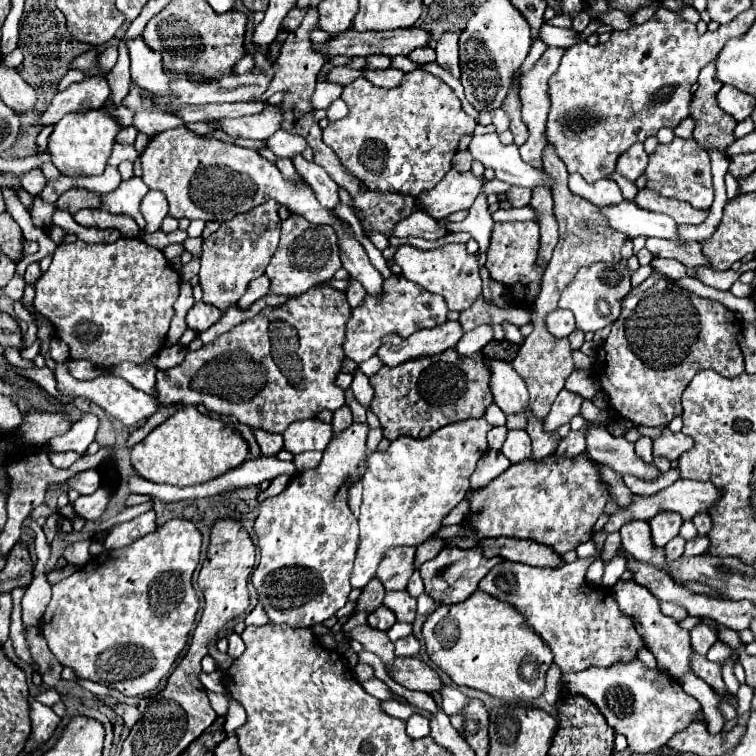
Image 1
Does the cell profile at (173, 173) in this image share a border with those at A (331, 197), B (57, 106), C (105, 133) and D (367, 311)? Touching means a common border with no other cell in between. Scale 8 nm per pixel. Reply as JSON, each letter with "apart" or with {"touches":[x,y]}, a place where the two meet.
{"A":{"touches":[316,197]},"B":"apart","C":"apart","D":{"touches":[379,292]}}

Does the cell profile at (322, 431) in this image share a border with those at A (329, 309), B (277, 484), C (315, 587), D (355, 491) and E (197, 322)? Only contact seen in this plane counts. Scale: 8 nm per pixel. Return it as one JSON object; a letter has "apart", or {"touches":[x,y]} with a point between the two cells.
{"A":{"touches":[296,421]},"B":"apart","C":{"touches":[329,442]},"D":"apart","E":"apart"}

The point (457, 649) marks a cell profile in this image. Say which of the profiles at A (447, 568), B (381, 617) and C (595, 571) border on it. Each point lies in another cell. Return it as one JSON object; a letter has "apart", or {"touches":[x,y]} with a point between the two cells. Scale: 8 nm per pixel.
{"A":{"touches":[460,601]},"B":"apart","C":"apart"}

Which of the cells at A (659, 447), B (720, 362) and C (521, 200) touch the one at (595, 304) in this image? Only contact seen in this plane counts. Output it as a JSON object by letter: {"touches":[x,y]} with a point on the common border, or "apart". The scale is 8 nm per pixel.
{"A":"apart","B":{"touches":[620,305]},"C":"apart"}

